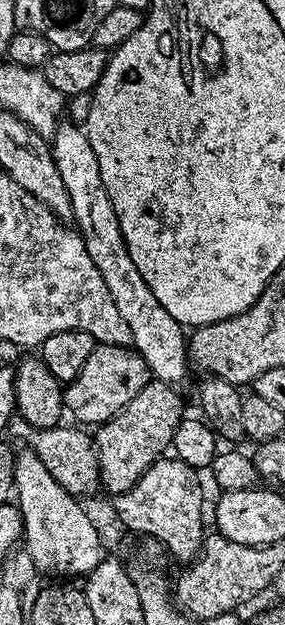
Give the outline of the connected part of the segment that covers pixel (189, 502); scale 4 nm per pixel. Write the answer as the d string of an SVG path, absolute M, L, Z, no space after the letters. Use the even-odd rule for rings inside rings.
M163 457L149 467L138 483L111 500L123 528L156 537L178 561L193 562L205 543L204 489L197 468L177 457Z

